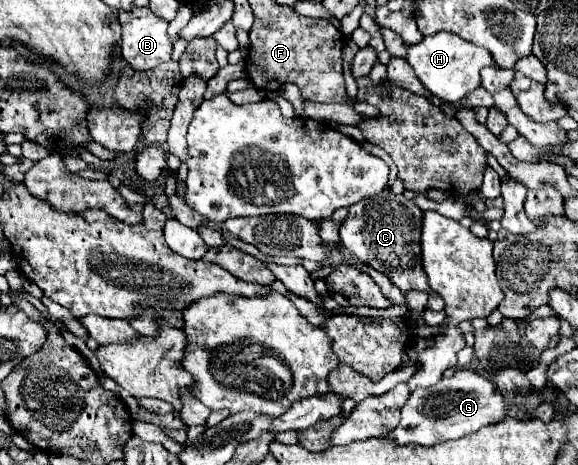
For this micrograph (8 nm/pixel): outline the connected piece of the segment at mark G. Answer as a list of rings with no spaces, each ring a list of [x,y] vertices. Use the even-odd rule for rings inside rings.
[[[458,370],[454,378],[444,380],[436,388],[416,388],[408,402],[402,406],[400,424],[392,430],[396,444],[422,444],[434,446],[444,440],[456,440],[468,432],[476,432],[482,426],[496,424],[508,414],[504,398],[494,382],[478,376],[472,370]]]

